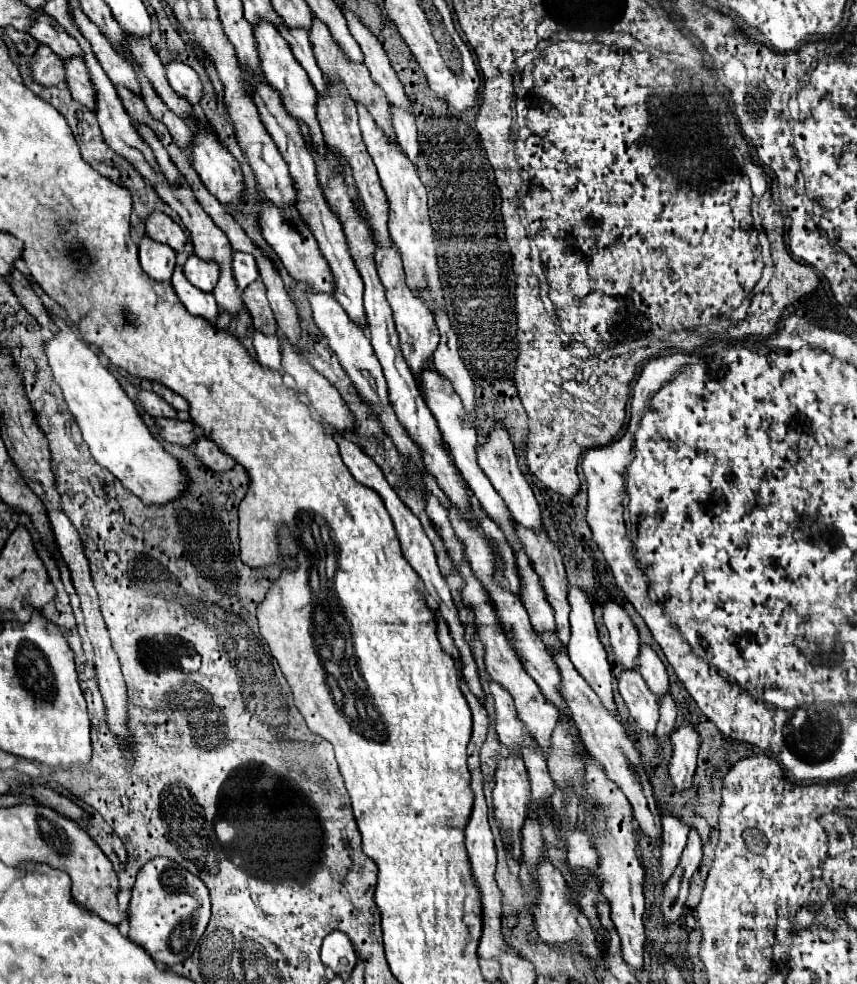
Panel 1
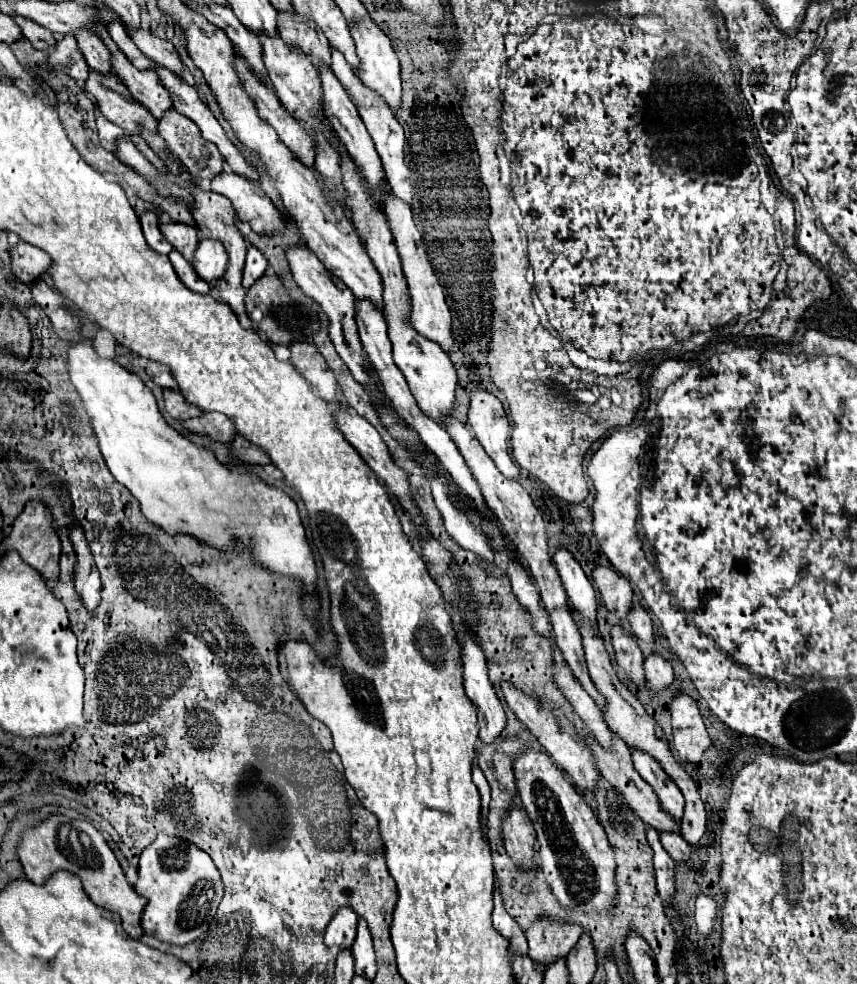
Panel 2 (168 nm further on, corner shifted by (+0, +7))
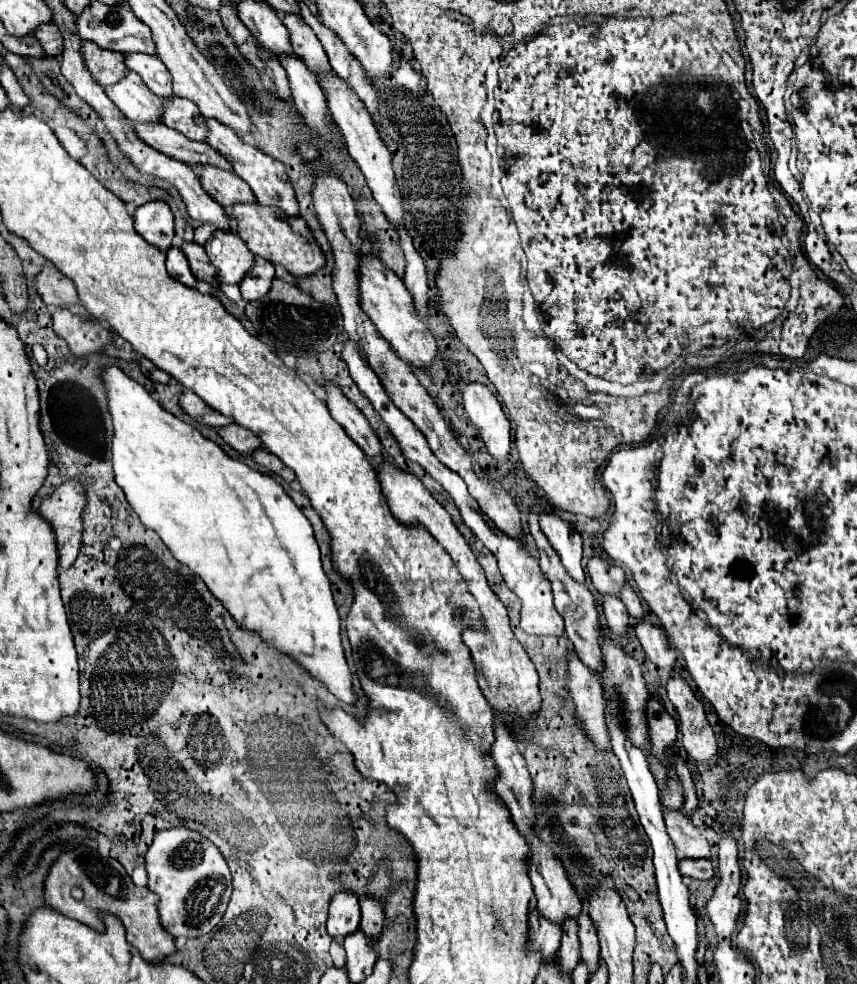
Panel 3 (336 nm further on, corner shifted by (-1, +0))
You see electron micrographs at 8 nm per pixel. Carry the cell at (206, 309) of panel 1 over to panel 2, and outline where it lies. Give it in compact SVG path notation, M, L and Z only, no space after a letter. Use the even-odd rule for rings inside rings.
M172 250L168 256L170 256L170 262L172 262L178 278L180 278L190 290L194 290L194 292L198 292L198 294L208 294L208 292L210 292L210 286L194 272L192 264L186 262L184 256L182 256L178 250Z

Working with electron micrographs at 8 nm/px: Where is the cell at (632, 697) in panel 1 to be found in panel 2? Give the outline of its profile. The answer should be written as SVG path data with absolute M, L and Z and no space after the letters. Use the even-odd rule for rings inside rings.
M614 626L610 630L612 646L616 650L616 664L630 676L636 690L644 688L644 656L630 632L624 626Z

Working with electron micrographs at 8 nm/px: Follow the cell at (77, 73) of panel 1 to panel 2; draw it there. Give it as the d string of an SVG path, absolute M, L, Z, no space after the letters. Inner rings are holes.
M90 72L90 78L86 80L86 92L98 102L102 114L126 132L140 134L138 130L142 126L150 132L156 132L158 120L150 116L150 112L146 112L146 108L142 108L142 104L130 96L130 90L114 76Z

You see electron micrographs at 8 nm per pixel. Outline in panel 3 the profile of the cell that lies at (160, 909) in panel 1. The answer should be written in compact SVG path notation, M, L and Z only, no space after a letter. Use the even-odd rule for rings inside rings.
M183 827L159 831L145 855L145 867L149 875L147 887L155 895L159 895L159 919L169 935L173 935L175 939L177 937L195 939L207 935L221 921L231 897L231 873L223 855L209 839L203 839L203 835Z

